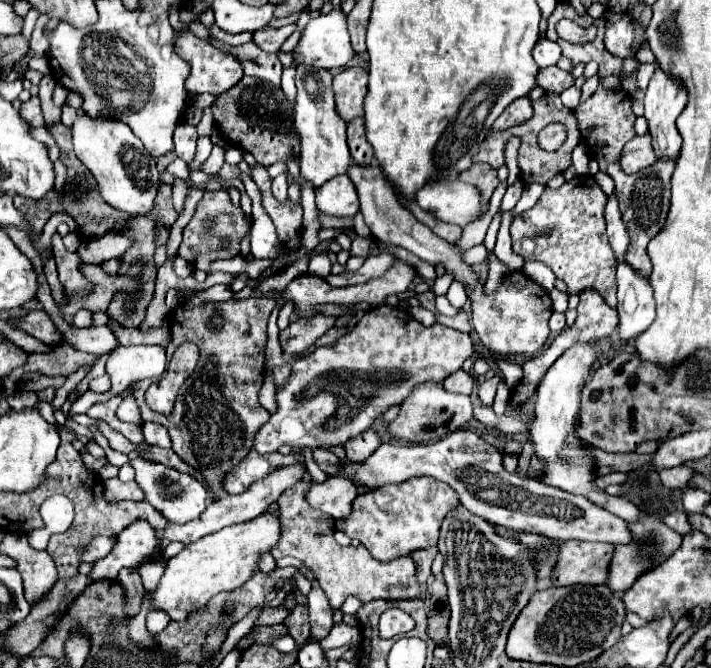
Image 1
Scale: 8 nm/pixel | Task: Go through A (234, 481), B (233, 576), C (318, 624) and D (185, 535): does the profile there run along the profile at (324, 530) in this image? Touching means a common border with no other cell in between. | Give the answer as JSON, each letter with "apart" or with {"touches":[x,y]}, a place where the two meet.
{"A":"apart","B":{"touches":[282,532]},"C":{"touches":[325,594]},"D":{"touches":[287,489]}}

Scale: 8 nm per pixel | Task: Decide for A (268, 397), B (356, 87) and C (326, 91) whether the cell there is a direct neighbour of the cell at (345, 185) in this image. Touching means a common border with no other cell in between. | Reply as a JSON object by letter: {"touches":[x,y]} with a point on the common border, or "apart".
{"A":"apart","B":"apart","C":{"touches":[331,179]}}

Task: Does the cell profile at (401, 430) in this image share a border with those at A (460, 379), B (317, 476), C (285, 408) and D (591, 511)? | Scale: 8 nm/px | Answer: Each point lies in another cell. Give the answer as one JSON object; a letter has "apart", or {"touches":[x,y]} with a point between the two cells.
{"A":{"touches":[451,391]},"B":"apart","C":{"touches":[419,385]},"D":{"touches":[441,437]}}

